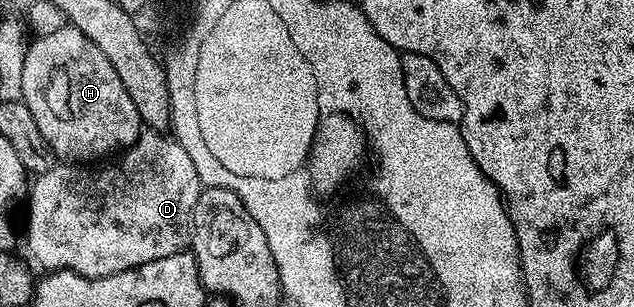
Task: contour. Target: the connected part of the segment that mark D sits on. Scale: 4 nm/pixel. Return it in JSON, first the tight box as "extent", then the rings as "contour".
{"extent":[26,130,202,278],"contour":[[[144,130],[120,158],[120,164],[112,164],[109,168],[60,162],[31,181],[26,196],[28,248],[44,270],[102,278],[146,262],[158,262],[158,258],[170,258],[170,254],[178,254],[189,247],[192,211],[202,187],[198,170],[194,170],[194,162],[190,162],[190,154],[186,154],[171,135]]]}

